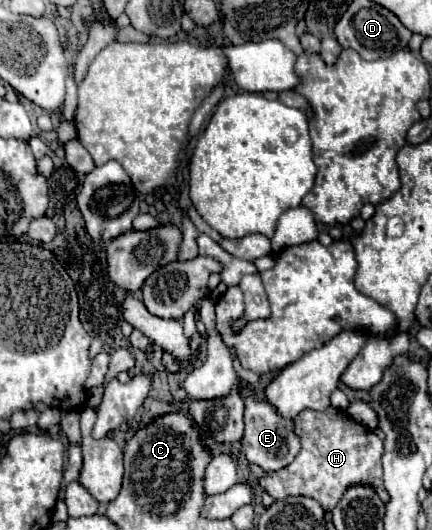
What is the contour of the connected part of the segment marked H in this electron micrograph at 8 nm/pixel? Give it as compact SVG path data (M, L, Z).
M328 408L322 412L304 410L294 418L296 434L300 434L302 450L294 458L292 464L284 466L284 470L268 472L258 480L260 488L268 492L274 500L286 500L288 496L308 496L318 500L324 506L324 512L330 512L346 488L354 484L374 486L380 500L388 502L388 492L382 482L382 438L376 436L370 428L358 424L348 418L344 410Z

